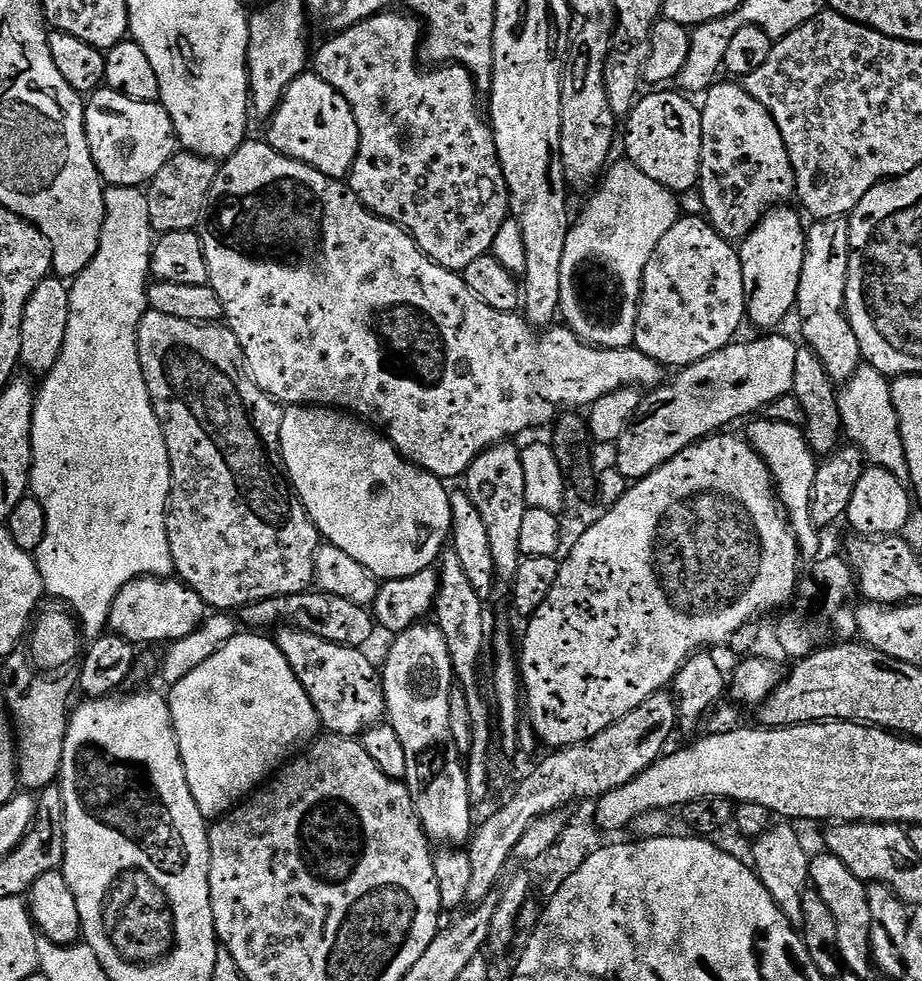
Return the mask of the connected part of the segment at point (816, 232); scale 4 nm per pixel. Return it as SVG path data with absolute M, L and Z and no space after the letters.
M835 216L825 220L816 220L806 228L806 250L802 262L802 278L798 282L795 315L800 315L800 332L804 335L803 343L812 349L818 358L822 358L822 366L826 366L826 374L830 374L837 386L843 386L853 379L859 370L864 355L858 342L858 334L848 321L848 314L844 306L846 298L846 282L848 281L848 267L850 266L850 220L848 216Z

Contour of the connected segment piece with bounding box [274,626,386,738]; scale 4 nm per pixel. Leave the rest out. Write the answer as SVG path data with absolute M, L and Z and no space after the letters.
M281 627L275 633L276 645L282 650L290 670L306 690L321 725L337 736L359 737L385 719L384 685L378 668L371 664L358 648L343 648L297 628Z

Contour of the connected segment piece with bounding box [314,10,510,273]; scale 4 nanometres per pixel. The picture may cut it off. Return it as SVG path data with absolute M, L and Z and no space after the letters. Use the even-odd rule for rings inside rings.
M385 10L375 16L371 16L370 19L362 21L361 24L356 24L352 28L346 28L340 31L337 31L336 36L332 36L328 41L325 42L324 45L321 46L320 49L315 49L314 52L314 72L315 75L321 76L324 81L330 86L334 86L334 90L338 90L342 95L347 98L350 102L350 106L354 110L354 118L358 122L358 130L360 131L360 145L358 146L358 154L354 158L354 162L352 163L352 170L348 173L346 177L346 183L348 189L356 195L361 202L366 205L368 210L375 214L376 216L381 216L382 218L386 218L387 220L392 220L395 224L400 225L401 228L404 228L413 238L416 239L416 245L423 250L425 254L427 254L435 264L440 264L443 268L449 268L452 272L463 273L463 270L466 266L470 266L470 262L475 262L477 258L482 258L483 256L489 255L492 250L492 243L494 242L494 238L498 234L498 230L502 226L502 222L504 220L509 219L510 209L508 207L508 187L506 186L506 178L502 174L502 170L500 169L500 159L498 158L498 154L496 153L496 143L494 142L494 138L492 137L492 130L487 119L484 120L480 117L480 108L476 105L476 99L478 99L478 93L476 91L476 82L472 79L472 75L468 72L468 69L463 68L460 64L449 64L447 66L436 66L431 70L433 72L423 72L422 69L416 65L416 56L418 60L418 53L422 48L422 25L419 20L416 19L415 16L411 14L403 14L404 16L399 16L396 13L396 10Z

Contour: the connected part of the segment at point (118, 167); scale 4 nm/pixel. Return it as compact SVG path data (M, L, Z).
M107 86L87 97L84 125L90 154L100 171L101 181L114 188L139 188L147 185L154 178L154 174L158 174L158 170L166 166L166 162L178 148L176 131L163 104L138 102Z

